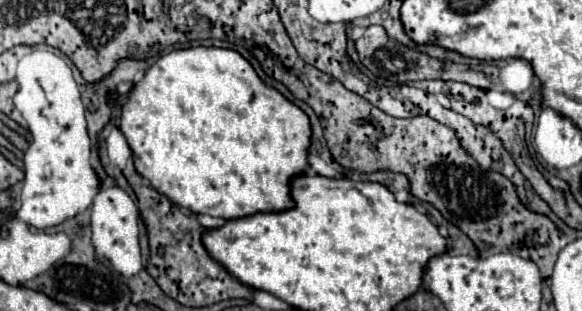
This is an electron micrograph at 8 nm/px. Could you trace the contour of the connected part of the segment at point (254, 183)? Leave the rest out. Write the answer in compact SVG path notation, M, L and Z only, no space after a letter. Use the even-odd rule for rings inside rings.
M197 46L197 48L187 48L187 50L173 50L165 56L161 56L143 76L143 80L139 84L133 86L133 90L125 96L121 96L117 100L117 104L121 106L121 124L119 130L123 132L123 136L127 138L131 150L133 150L133 160L135 160L135 168L137 172L147 178L151 182L151 186L165 194L171 202L191 210L193 214L209 214L209 216L217 216L223 220L235 220L235 218L247 218L253 216L257 212L277 212L277 210L289 210L289 206L293 206L293 198L289 198L289 178L293 178L293 174L307 174L309 170L309 146L311 146L311 124L309 124L309 116L295 106L293 102L289 102L281 92L277 92L275 88L269 88L261 82L261 78L257 76L257 72L253 70L253 66L235 50L225 50L225 48L205 48L205 46Z

